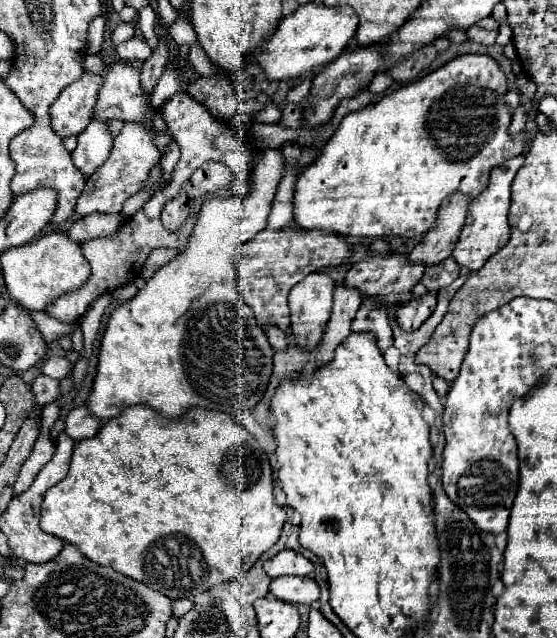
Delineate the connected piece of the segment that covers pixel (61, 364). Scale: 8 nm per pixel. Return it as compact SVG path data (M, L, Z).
M51 357L43 363L43 373L61 381L63 377L67 377L71 371L71 363L67 357Z

